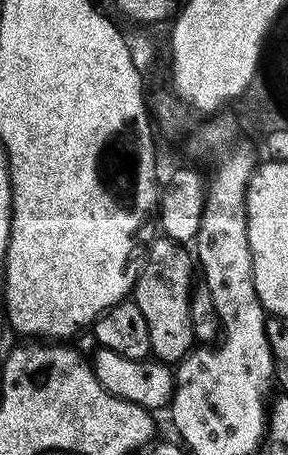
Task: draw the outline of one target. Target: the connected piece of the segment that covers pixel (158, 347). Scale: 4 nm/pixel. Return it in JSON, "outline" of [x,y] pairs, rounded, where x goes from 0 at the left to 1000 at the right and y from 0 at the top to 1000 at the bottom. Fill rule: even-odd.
{"outline":[[[545,521],[517,543],[517,563],[507,565],[490,598],[469,604],[455,642],[458,664],[483,670],[497,699],[510,705],[510,723],[524,723],[524,774],[576,802],[601,802],[639,789],[677,754],[656,695],[656,611],[670,596],[677,604],[677,587],[663,576],[660,554],[653,560],[642,552],[653,549],[604,525]]]}

